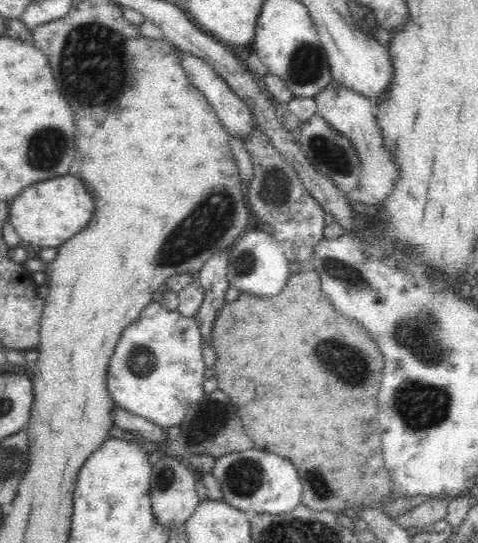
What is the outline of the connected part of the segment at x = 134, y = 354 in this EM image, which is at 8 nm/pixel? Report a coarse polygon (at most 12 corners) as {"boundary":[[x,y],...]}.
{"boundary":[[157,300],[107,364],[114,405],[162,428],[204,394],[200,325]]}

